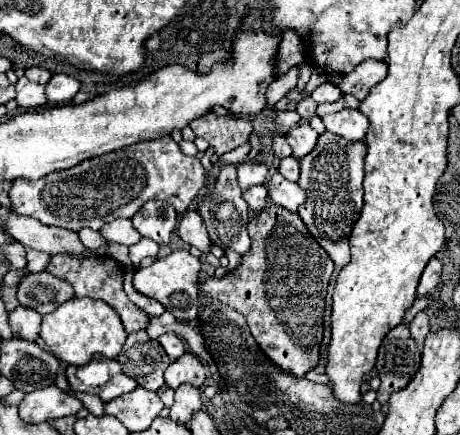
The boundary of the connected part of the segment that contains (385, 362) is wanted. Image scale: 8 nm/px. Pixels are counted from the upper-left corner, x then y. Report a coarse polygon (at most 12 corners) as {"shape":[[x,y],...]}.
{"shape":[[416,297],[404,321],[384,337],[376,371],[382,405],[420,369],[420,347],[408,325],[424,311]]}

